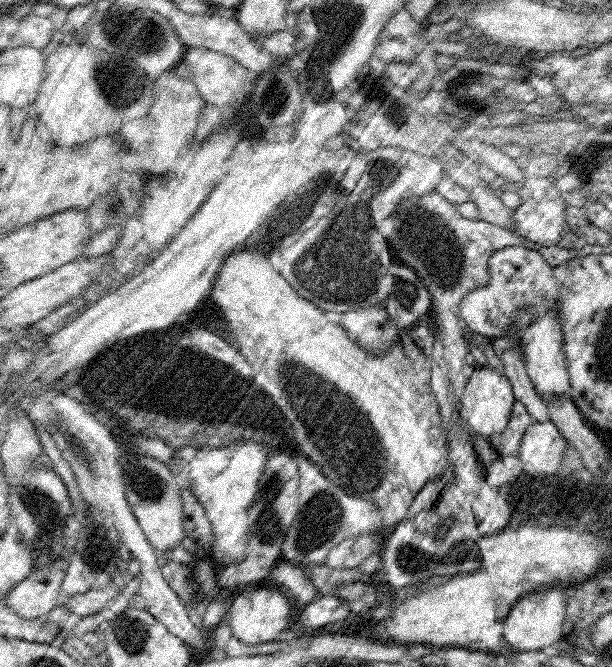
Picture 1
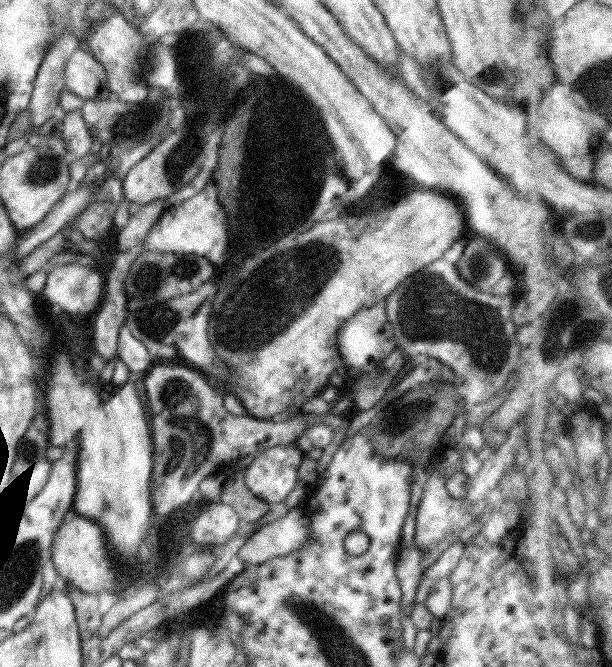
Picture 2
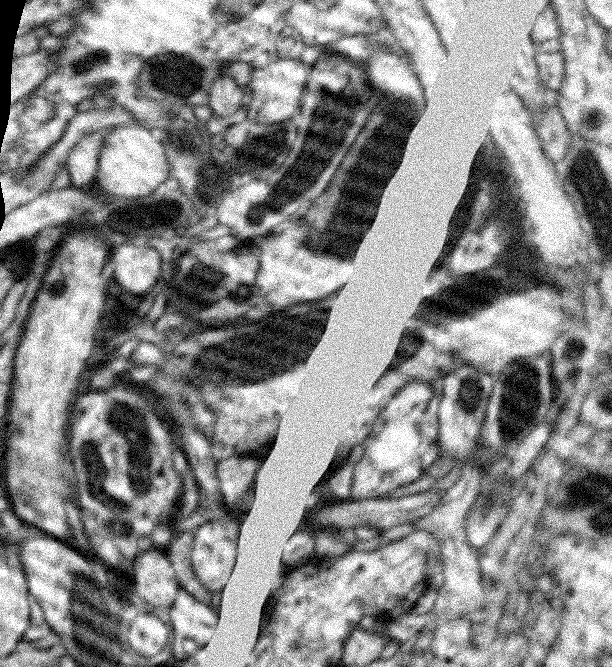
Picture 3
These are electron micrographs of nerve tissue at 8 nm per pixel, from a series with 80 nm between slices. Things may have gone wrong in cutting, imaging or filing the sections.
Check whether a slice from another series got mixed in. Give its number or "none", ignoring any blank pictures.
none

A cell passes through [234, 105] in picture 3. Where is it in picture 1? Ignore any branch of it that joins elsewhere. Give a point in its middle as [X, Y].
[35, 597]

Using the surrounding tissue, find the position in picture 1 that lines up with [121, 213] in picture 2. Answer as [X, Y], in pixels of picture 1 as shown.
[187, 550]

